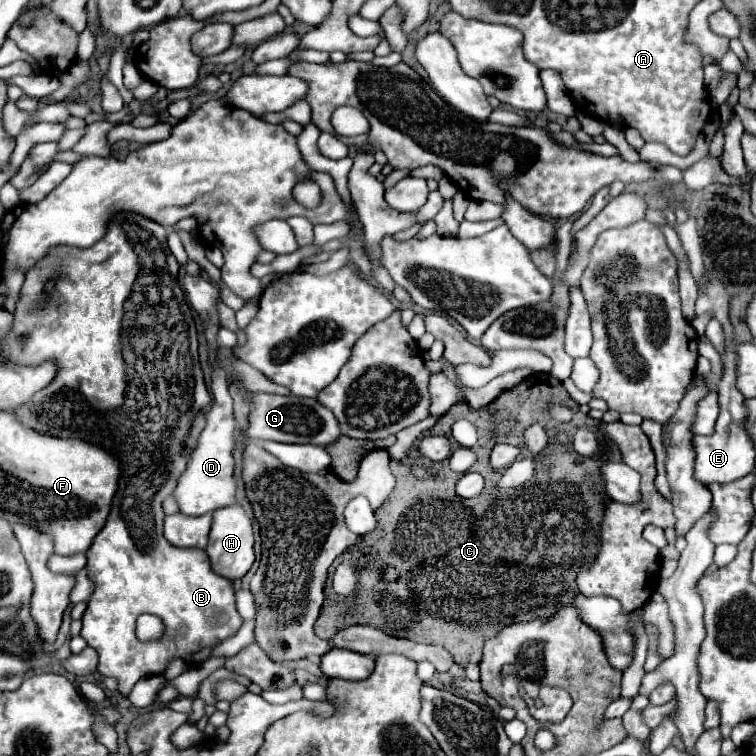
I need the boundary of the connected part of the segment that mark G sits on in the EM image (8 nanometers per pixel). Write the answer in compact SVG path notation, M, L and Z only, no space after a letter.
M252 395L252 411L250 411L250 425L246 435L250 439L272 439L280 443L312 443L312 445L332 445L338 441L340 427L322 403L316 399L306 399L306 397L296 397L296 395Z

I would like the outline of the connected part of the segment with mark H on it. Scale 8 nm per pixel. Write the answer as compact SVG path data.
M234 503L230 507L222 507L214 511L214 523L210 531L210 543L206 549L212 569L228 579L240 579L248 573L248 569L254 563L254 529L252 519L246 515L242 505Z

